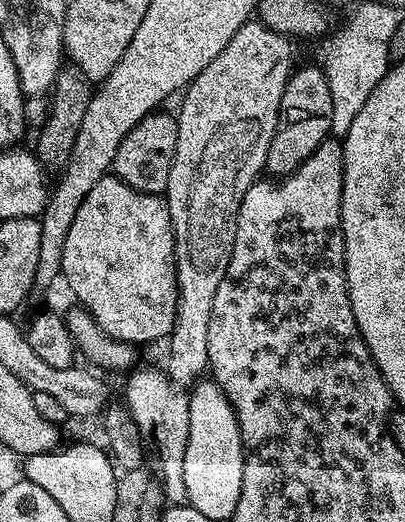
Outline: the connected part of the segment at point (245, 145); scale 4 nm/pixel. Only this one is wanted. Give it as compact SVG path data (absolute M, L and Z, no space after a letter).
M259 19L247 21L226 43L222 55L206 67L183 90L184 102L176 117L178 143L174 151L174 163L170 167L170 179L166 200L172 230L176 240L176 318L168 345L169 381L177 390L184 391L205 376L208 369L206 343L210 340L210 315L214 311L214 295L218 295L218 283L230 267L230 255L234 251L234 239L238 227L238 211L246 191L265 172L266 155L276 134L276 127L282 118L280 104L288 86L288 79L294 72L292 45L285 34L274 31Z

